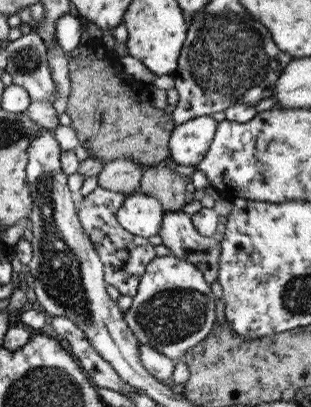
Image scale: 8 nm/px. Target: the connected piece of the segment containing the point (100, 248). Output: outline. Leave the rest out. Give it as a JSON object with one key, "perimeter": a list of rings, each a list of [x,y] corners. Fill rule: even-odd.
{"perimeter":[[[97,187],[93,193],[79,199],[77,215],[84,232],[91,239],[94,250],[102,261],[107,283],[114,285],[122,295],[134,297],[138,292],[138,286],[146,267],[157,256],[155,247],[148,242],[148,238],[133,235],[118,224],[118,209],[122,207],[122,203],[126,201],[128,196]]]}

